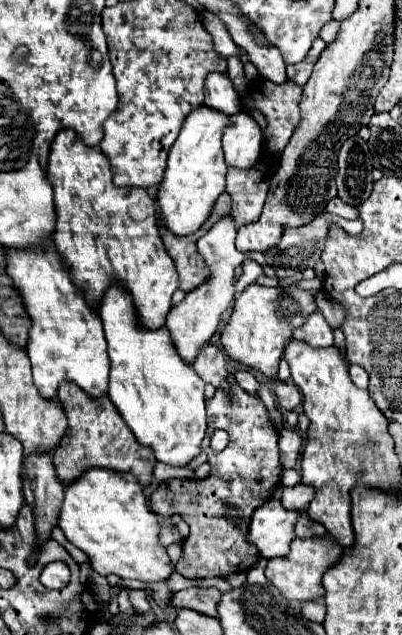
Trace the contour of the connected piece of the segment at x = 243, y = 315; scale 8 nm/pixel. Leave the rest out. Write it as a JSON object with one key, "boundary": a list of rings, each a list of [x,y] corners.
{"boundary":[[[254,283],[236,297],[234,313],[222,333],[222,345],[226,355],[266,375],[274,383],[272,391],[278,397],[278,405],[286,411],[294,409],[300,403],[300,391],[296,385],[288,385],[278,379],[278,361],[284,353],[286,341],[290,341],[292,337],[292,331],[296,327],[302,327],[316,309],[318,309],[316,299],[310,291],[292,287],[292,293],[290,293],[282,287],[260,287]]]}

